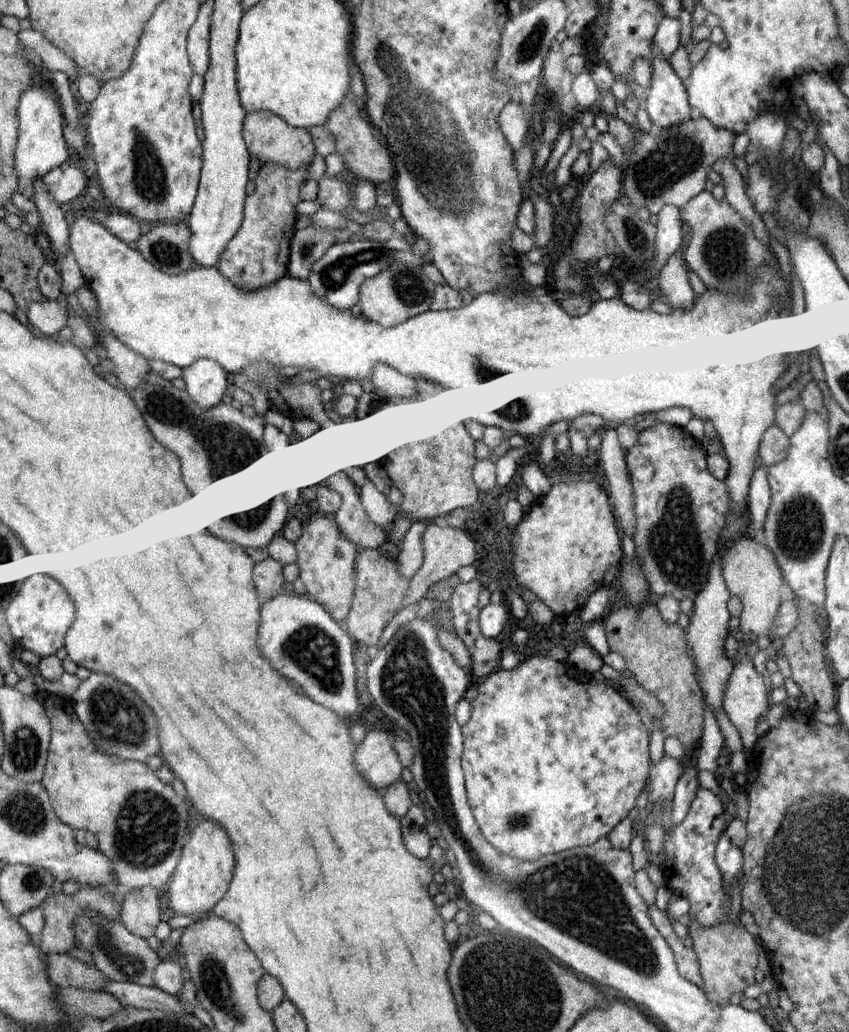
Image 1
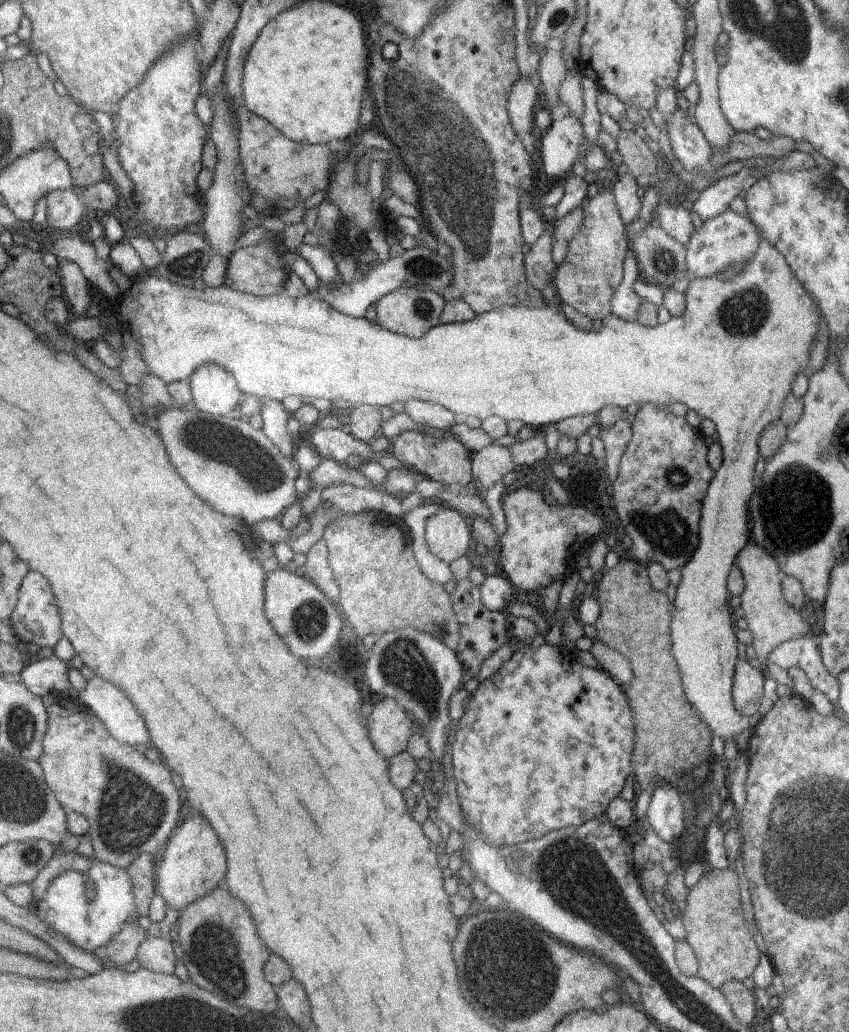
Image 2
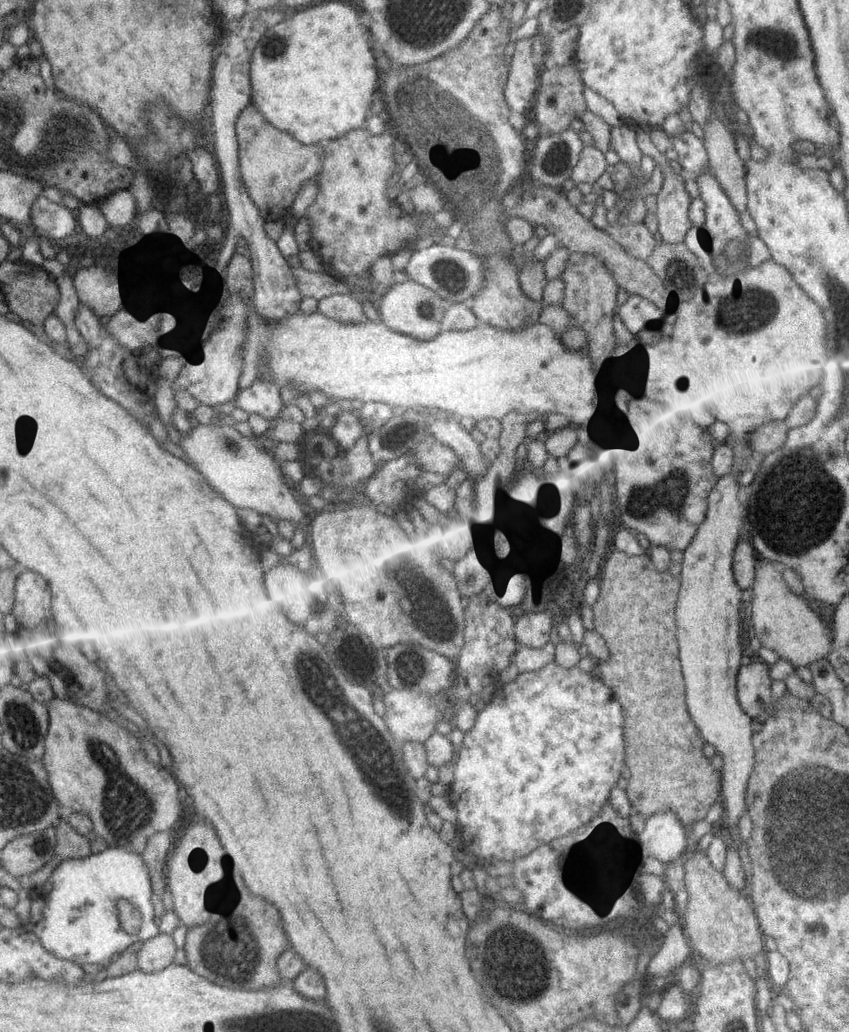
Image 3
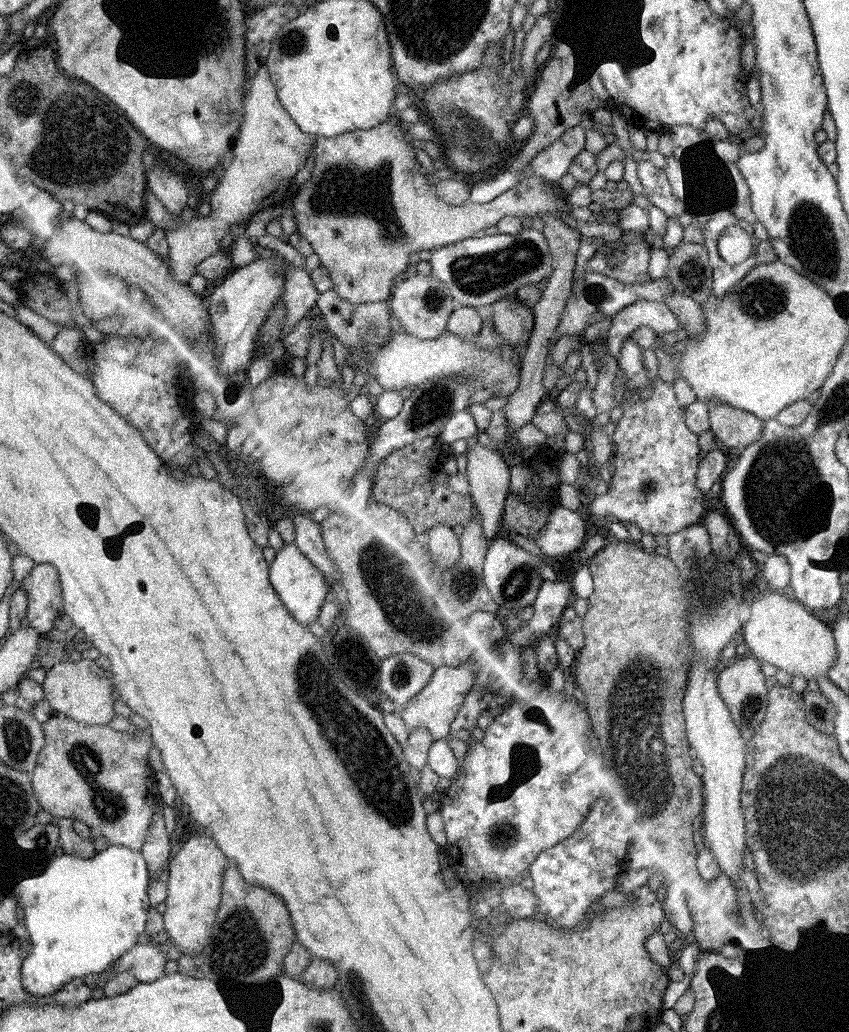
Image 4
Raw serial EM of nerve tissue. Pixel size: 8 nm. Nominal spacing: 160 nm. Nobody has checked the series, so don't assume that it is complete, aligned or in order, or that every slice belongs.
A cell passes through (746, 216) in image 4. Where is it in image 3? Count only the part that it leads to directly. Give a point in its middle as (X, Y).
(727, 168)

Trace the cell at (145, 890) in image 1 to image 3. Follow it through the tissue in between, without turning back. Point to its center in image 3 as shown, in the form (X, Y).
(154, 855)

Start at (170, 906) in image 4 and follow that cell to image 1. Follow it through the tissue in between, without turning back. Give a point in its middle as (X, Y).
(205, 869)

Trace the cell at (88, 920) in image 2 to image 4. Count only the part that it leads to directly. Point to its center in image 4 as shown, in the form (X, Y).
(81, 915)

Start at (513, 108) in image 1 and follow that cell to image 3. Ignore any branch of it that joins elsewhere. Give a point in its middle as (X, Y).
(524, 78)

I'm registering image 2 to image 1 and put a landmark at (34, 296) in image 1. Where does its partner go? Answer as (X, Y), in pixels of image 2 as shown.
(38, 310)

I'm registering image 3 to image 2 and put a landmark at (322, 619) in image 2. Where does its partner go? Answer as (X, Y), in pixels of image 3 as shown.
(327, 617)

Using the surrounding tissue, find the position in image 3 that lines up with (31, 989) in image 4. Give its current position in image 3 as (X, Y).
(33, 983)

